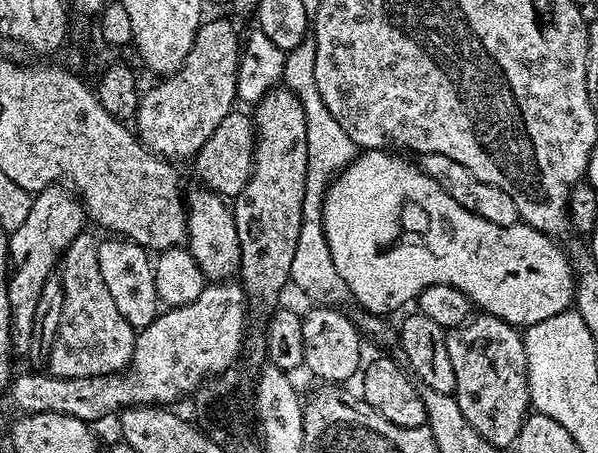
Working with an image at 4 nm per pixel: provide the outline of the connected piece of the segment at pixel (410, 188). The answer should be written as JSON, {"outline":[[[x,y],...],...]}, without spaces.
{"outline":[[[366,150],[355,156],[347,168],[342,169],[330,184],[326,192],[326,201],[322,207],[322,221],[324,222],[324,234],[328,238],[328,244],[332,250],[333,261],[336,268],[340,270],[340,276],[346,283],[346,291],[359,304],[362,312],[370,312],[374,316],[383,318],[389,317],[389,312],[402,308],[406,303],[417,301],[425,288],[433,284],[444,286],[456,286],[468,299],[475,309],[481,310],[487,316],[495,316],[504,322],[513,324],[519,330],[530,328],[536,322],[544,322],[544,318],[552,318],[556,314],[567,311],[574,303],[574,290],[576,287],[576,273],[571,257],[566,257],[566,252],[561,248],[555,237],[536,230],[530,224],[517,223],[512,226],[496,226],[476,214],[472,214],[456,198],[447,194],[441,186],[428,174],[422,172],[417,163],[409,164],[407,157],[402,154],[395,154],[390,150]]]}

